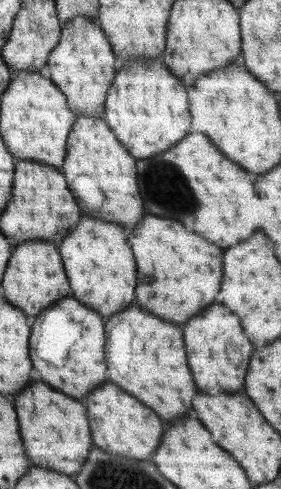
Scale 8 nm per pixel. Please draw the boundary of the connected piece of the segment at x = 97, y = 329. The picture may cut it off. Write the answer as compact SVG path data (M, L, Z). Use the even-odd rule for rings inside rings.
M71 298L71 306L75 306L74 322L81 324L81 336L79 336L77 342L71 345L62 368L56 369L51 364L40 360L36 356L35 348L31 346L31 340L35 338L35 322L33 322L33 328L30 328L28 358L32 363L34 377L37 380L43 381L52 389L55 389L55 391L59 391L72 399L83 402L85 395L87 395L89 391L93 391L93 389L103 385L103 382L107 381L104 358L104 319L97 312L94 312L94 310L86 308L82 302L77 301L75 298Z

